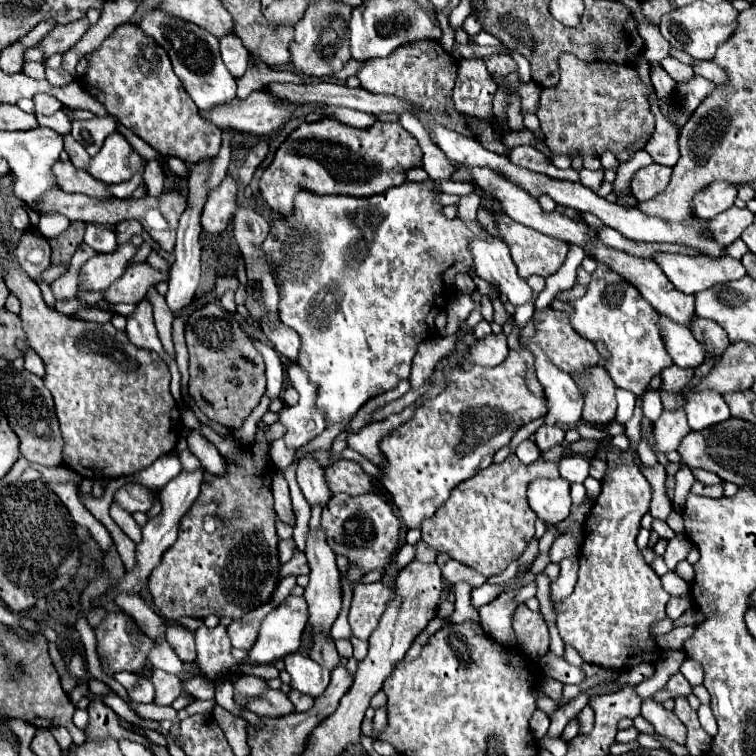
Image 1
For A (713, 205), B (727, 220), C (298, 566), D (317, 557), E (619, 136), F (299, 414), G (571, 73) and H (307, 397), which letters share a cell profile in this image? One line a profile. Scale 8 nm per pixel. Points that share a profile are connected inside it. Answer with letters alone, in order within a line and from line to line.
A
B
C
D
E G
F H

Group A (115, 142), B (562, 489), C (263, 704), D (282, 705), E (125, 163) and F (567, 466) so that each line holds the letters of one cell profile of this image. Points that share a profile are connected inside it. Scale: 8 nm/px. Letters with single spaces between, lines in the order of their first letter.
A E
B
C D
F

